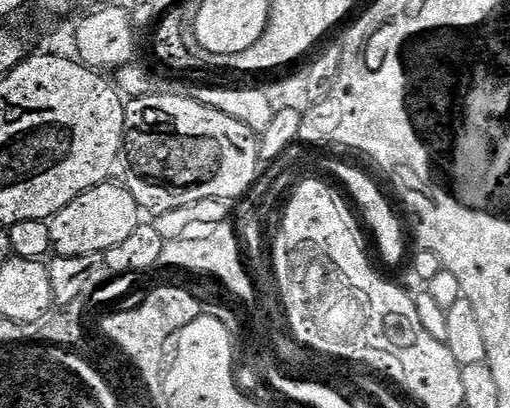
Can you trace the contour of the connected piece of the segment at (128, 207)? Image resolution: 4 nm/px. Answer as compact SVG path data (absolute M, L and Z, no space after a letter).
M106 181L84 191L75 201L71 201L59 213L48 220L51 229L53 251L57 255L79 257L80 255L100 255L110 251L119 241L127 241L131 233L142 222L143 212L128 186L121 187L114 181Z

